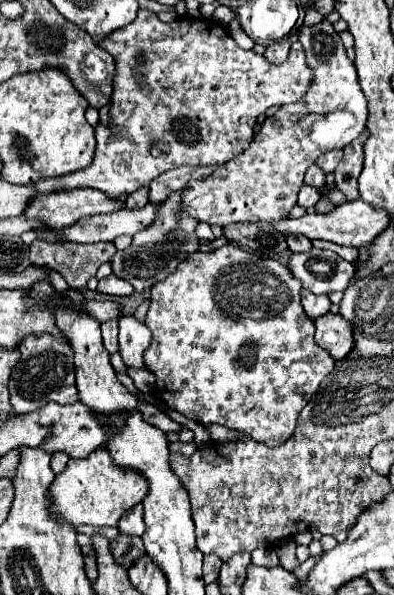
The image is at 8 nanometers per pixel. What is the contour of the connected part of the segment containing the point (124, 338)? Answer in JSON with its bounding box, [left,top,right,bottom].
[119,316,151,368]

